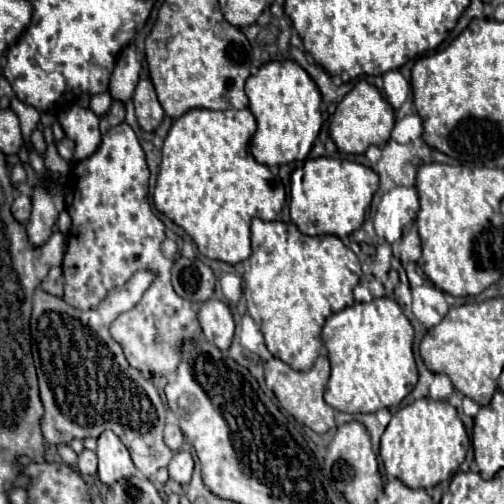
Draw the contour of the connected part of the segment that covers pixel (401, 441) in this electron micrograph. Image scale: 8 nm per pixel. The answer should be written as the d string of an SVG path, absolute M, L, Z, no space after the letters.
M424 397L394 413L382 435L380 457L388 475L400 479L410 489L426 489L450 479L464 461L468 447L470 439L456 409L446 401Z

